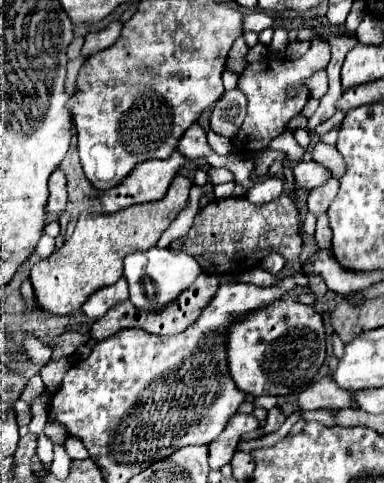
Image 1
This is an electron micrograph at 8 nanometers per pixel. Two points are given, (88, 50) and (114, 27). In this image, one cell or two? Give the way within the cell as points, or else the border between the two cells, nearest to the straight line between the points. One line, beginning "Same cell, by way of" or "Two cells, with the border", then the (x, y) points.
Same cell, by way of (103, 42)

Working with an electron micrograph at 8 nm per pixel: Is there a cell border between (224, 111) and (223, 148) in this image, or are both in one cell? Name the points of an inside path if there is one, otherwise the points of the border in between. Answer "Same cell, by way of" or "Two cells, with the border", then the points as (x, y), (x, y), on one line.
Two cells, with the border (210, 126), (217, 134), (231, 141), (239, 133), (247, 115), (248, 102), (245, 94), (237, 87)

